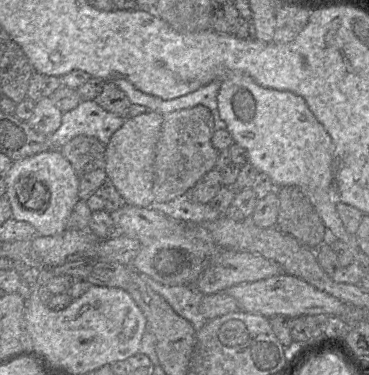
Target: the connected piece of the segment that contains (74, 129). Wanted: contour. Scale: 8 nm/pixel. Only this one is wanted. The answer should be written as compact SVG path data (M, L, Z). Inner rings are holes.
M95 100L81 101L76 108L62 113L61 125L48 136L51 149L60 149L77 135L93 136L106 146L125 120L105 111Z

